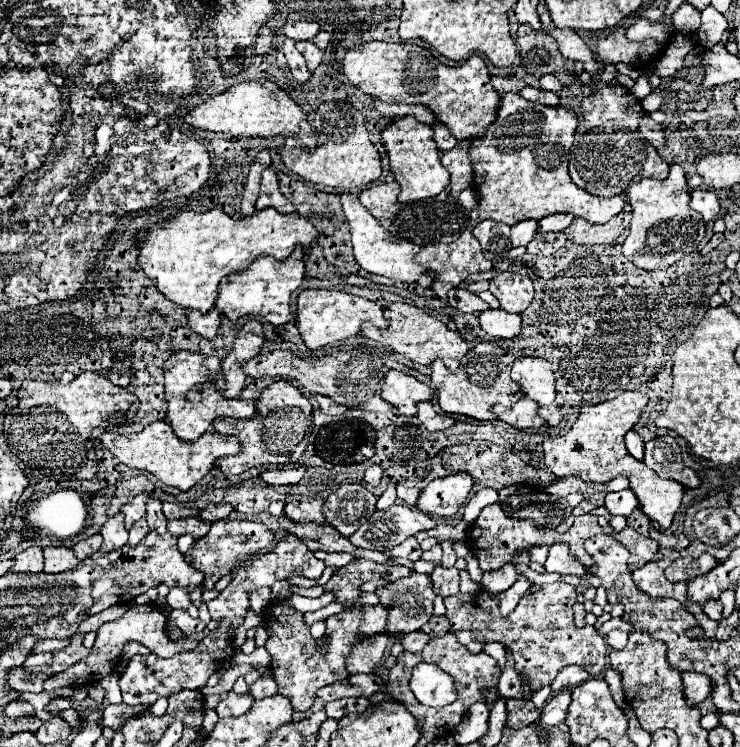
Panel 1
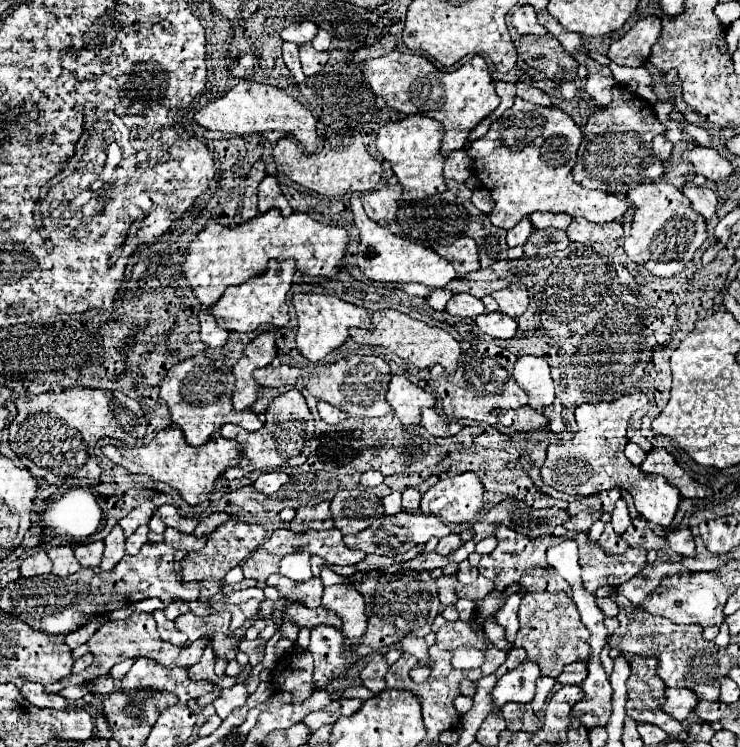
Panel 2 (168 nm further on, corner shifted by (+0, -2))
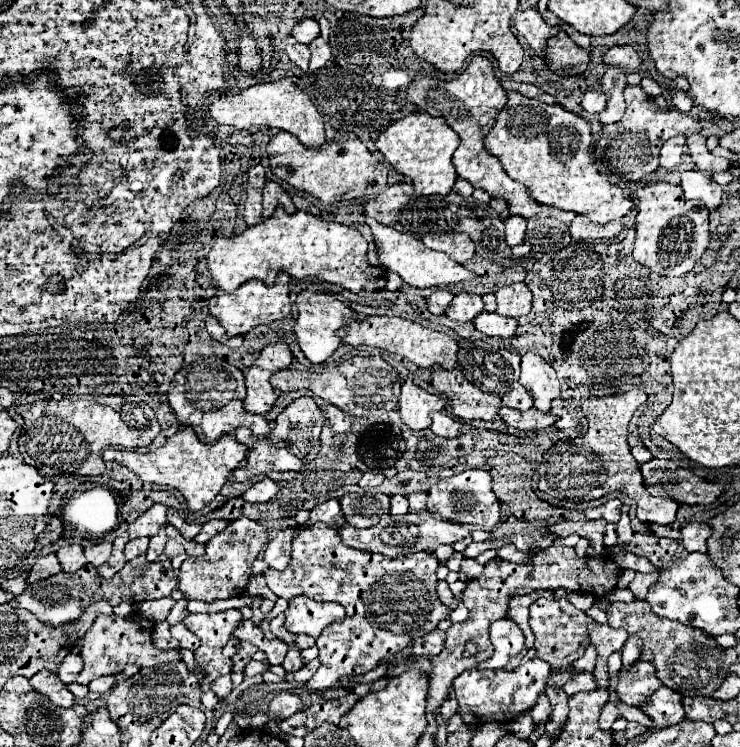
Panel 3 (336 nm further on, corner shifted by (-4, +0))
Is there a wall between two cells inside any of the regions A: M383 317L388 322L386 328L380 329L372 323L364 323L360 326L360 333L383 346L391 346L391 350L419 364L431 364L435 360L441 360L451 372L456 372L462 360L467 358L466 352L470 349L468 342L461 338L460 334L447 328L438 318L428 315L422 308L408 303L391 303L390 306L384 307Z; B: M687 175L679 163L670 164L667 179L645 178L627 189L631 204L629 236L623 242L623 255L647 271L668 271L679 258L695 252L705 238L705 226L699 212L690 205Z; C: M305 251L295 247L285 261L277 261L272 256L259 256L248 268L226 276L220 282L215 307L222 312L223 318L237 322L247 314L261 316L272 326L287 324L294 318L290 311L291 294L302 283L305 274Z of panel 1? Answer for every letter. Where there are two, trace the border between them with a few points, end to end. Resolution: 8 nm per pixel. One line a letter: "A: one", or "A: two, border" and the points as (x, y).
A: one
B: one
C: one

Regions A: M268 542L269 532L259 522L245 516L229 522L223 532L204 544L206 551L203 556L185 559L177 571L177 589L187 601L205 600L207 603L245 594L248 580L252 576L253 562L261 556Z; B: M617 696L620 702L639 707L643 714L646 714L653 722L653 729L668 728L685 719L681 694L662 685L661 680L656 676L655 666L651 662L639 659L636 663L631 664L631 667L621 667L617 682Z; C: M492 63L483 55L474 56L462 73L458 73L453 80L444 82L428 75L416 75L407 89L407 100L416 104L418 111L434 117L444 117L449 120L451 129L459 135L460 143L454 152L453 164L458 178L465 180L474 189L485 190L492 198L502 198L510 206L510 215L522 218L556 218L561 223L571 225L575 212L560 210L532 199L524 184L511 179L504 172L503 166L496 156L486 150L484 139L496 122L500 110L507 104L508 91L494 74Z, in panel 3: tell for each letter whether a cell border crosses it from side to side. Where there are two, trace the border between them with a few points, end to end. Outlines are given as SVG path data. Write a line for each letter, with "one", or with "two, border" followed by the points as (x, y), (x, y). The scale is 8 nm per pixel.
A: one
B: two, border (662, 685), (657, 687), (639, 706)
C: one

